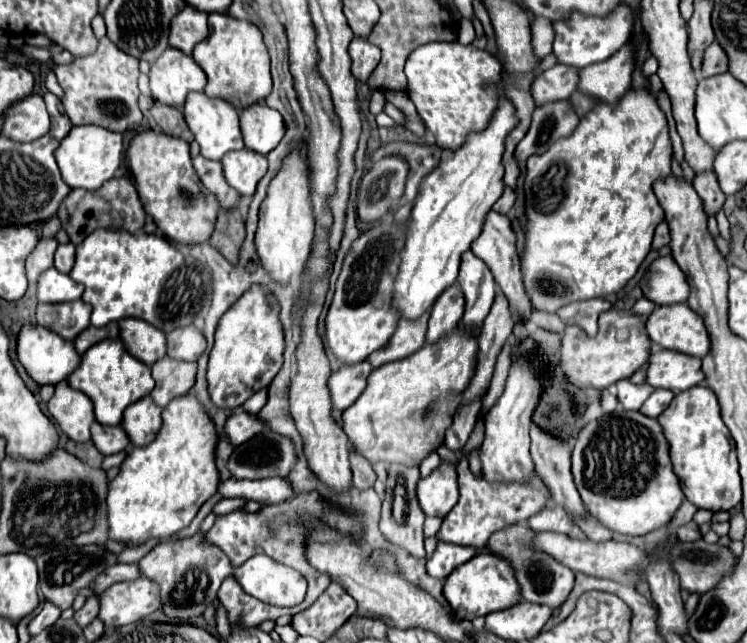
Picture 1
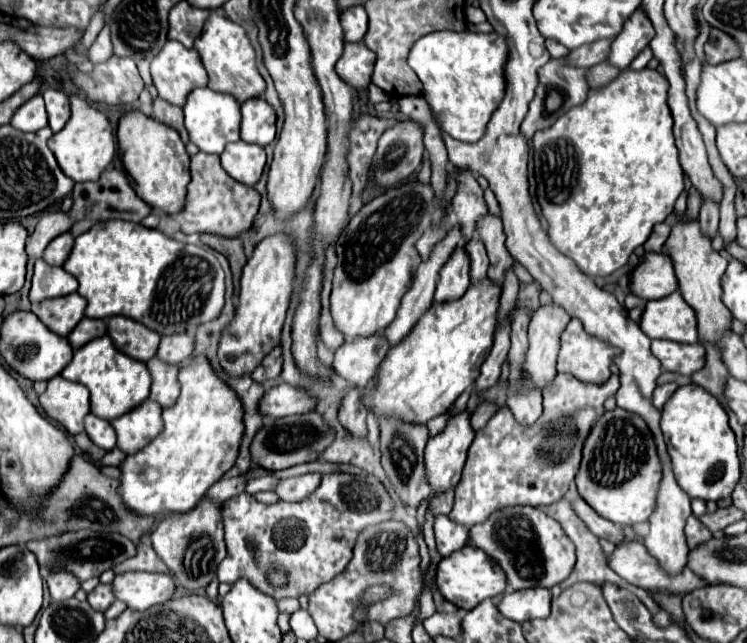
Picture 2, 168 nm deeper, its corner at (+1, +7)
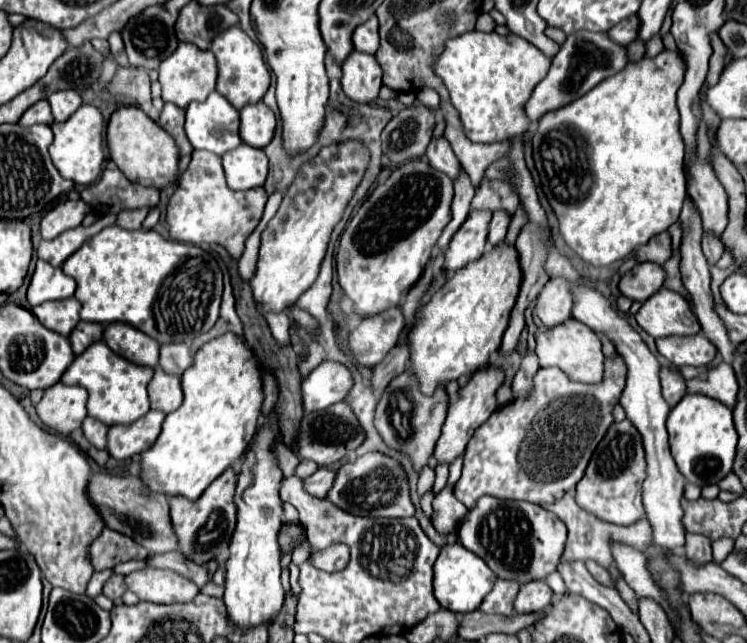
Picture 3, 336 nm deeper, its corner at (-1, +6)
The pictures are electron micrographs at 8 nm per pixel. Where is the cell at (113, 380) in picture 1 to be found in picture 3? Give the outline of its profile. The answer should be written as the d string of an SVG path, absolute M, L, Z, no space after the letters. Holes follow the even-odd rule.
M94 342L94 346L90 346L80 356L74 358L74 362L68 366L60 382L86 388L88 416L98 418L106 426L112 426L112 424L130 424L150 410L146 386L152 380L152 376L154 368L126 362L122 356L114 354L104 342Z

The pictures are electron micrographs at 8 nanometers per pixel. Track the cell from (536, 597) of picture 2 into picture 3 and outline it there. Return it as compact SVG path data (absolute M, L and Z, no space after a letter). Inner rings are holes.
M544 580L528 582L526 586L520 586L520 592L514 600L514 610L520 614L540 612L550 604L550 600L552 600L552 590Z

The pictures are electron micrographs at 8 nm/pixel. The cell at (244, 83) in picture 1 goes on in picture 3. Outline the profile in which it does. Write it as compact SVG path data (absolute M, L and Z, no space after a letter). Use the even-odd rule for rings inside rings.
M232 26L212 40L210 50L214 52L218 62L216 92L220 92L236 110L242 110L246 104L260 102L270 86L270 70L264 64L260 46L252 38L248 38L248 34L240 26Z

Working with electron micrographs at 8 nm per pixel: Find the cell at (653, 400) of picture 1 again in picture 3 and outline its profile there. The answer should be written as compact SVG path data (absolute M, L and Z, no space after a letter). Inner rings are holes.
M662 366L660 370L660 386L662 386L662 396L670 408L676 406L686 394L686 380L682 378L682 374L670 370L668 366Z

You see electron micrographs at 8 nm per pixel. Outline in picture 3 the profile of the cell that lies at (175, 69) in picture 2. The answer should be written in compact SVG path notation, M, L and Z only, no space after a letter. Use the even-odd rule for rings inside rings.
M182 42L172 56L168 56L160 68L160 84L162 84L162 100L178 104L178 108L186 108L190 102L202 102L216 86L216 60L210 50L198 50L190 42Z

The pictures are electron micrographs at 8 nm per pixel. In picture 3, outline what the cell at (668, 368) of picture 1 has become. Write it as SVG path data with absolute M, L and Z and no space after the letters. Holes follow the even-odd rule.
M702 334L656 338L658 352L674 366L706 366L716 356L716 346Z

